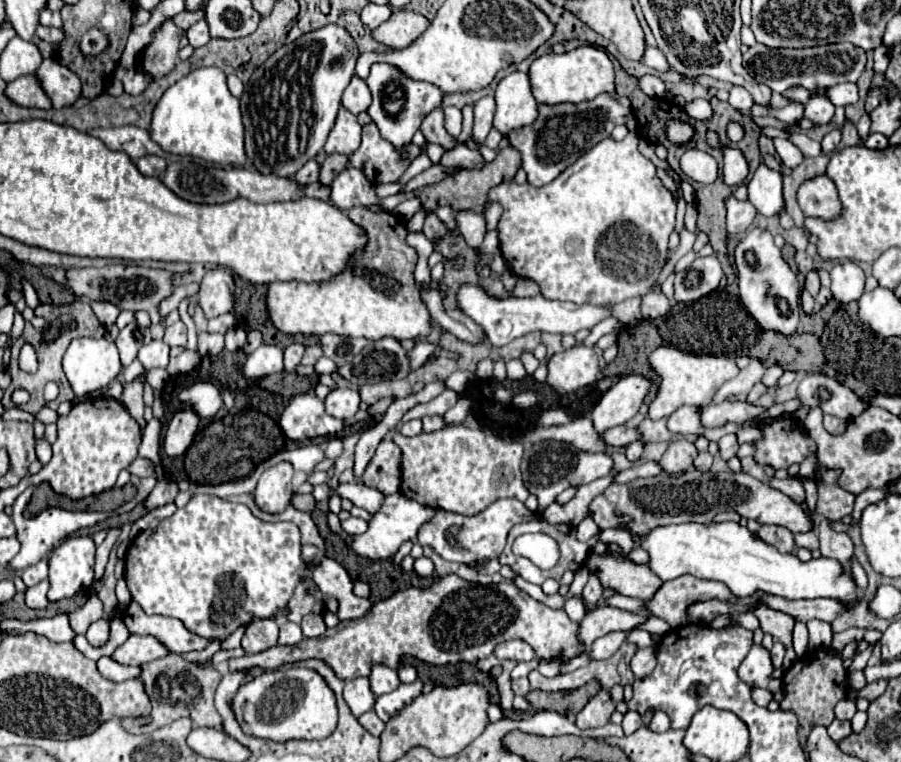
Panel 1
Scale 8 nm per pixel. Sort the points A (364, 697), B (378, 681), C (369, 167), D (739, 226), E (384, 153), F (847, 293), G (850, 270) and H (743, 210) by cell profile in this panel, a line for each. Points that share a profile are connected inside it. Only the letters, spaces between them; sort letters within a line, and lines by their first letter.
A
B
C E
D H
F G

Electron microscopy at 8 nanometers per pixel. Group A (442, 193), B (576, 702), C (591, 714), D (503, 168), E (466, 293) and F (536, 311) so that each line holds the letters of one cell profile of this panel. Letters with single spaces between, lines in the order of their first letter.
A D
B
C
E F

